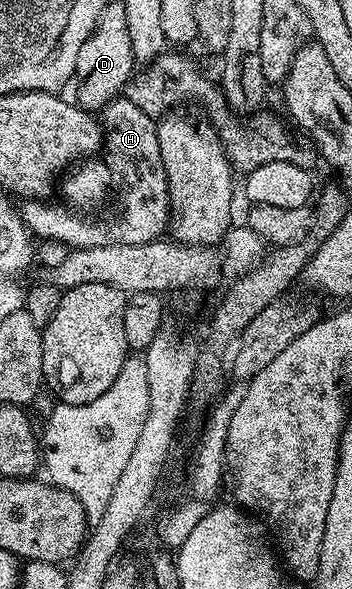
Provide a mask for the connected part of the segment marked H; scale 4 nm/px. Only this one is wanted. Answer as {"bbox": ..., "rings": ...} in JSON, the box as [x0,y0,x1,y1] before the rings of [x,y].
{"bbox":[21,98,171,250],"rings":[[[116,98],[110,100],[109,103],[101,109],[101,127],[103,129],[103,147],[101,149],[101,157],[103,156],[103,160],[99,160],[100,158],[87,158],[82,162],[76,163],[74,167],[62,177],[61,188],[63,184],[63,196],[73,207],[99,208],[103,204],[103,180],[112,180],[112,182],[119,187],[119,213],[117,213],[116,216],[109,217],[108,220],[102,220],[95,212],[78,212],[77,209],[66,208],[63,204],[47,204],[51,202],[43,198],[27,198],[22,201],[23,208],[21,206],[21,215],[23,217],[23,225],[26,226],[27,231],[31,233],[32,237],[38,238],[39,240],[56,240],[64,244],[68,250],[74,250],[77,248],[89,248],[91,246],[105,246],[106,244],[147,244],[151,240],[160,239],[160,237],[168,231],[171,218],[171,203],[169,202],[169,186],[167,185],[165,166],[161,162],[161,146],[157,142],[156,121],[149,114],[145,114],[145,110],[140,110],[138,106],[133,106],[133,102],[129,102],[126,98]]]}

